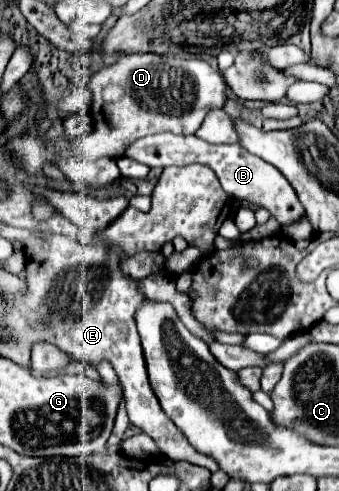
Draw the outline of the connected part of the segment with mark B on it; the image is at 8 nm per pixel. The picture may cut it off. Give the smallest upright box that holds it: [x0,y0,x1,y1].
[126,133,306,227]

